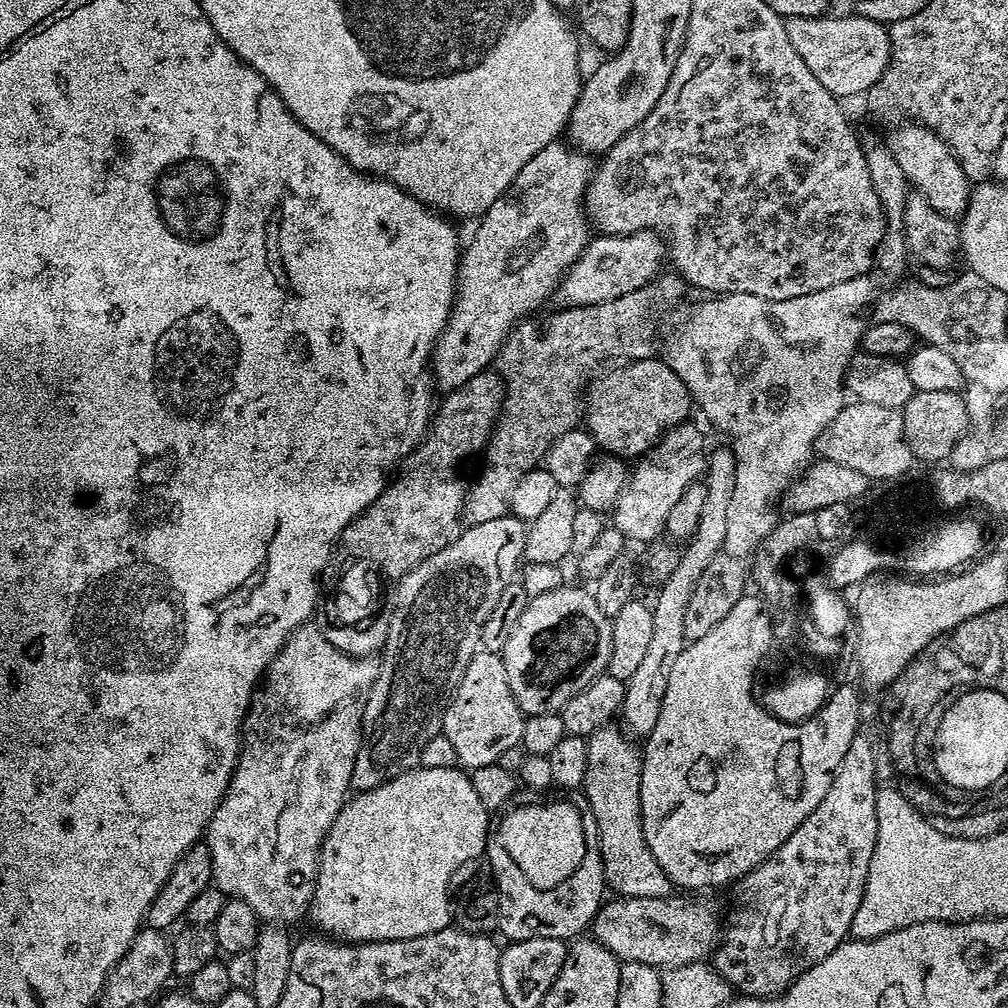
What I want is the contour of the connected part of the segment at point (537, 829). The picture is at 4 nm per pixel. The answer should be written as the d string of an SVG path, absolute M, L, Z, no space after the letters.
M577 798L556 800L553 804L524 804L521 808L511 808L499 817L500 825L497 828L495 825L490 836L491 843L495 845L502 842L501 850L512 858L516 871L520 872L525 883L539 891L560 885L586 860L586 850L590 850L584 848L584 826L586 814L590 810L587 803Z

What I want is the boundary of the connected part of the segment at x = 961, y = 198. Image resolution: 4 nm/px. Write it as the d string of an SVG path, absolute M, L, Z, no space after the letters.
M907 123L898 125L889 136L886 136L888 148L894 154L894 162L902 166L902 174L906 174L909 185L924 196L934 210L947 217L963 217L964 211L968 208L973 185L957 162L951 146L923 124Z

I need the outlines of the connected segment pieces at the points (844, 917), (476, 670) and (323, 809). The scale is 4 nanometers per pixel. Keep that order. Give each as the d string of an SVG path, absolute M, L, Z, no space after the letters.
M857 734L842 758L842 766L838 766L834 774L834 782L830 782L830 790L826 790L826 798L818 802L816 809L782 846L778 846L773 856L767 856L738 882L737 904L726 916L726 931L710 957L712 968L732 990L761 998L782 996L810 966L834 954L836 947L849 939L854 914L858 914L858 906L862 906L862 894L878 840L877 791L876 748L864 734Z
M481 650L466 666L462 682L458 682L452 699L448 701L442 721L442 735L450 738L459 763L471 770L497 763L500 755L510 750L510 746L520 744L525 719L510 690L510 682L506 682L503 655Z
M308 627L297 628L288 637L286 643L276 651L276 655L264 669L263 677L252 694L252 701L248 703L248 712L244 715L244 727L240 737L240 757L236 759L236 768L232 772L226 794L220 799L220 805L217 806L216 813L210 818L206 829L206 843L212 859L212 884L219 888L225 897L246 902L246 906L250 906L250 910L254 910L254 914L261 921L281 926L289 926L288 924L302 919L303 916L305 919L306 913L309 911L313 885L316 882L316 866L320 862L320 847L334 822L334 818L338 818L352 788L354 762L358 758L358 750L360 749L360 727L364 721L366 692L363 687L360 689L361 661L355 656L339 652L332 645L331 639L319 627Z

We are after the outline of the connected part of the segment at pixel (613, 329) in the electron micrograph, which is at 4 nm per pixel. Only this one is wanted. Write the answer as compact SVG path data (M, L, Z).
M653 282L634 290L630 294L622 294L622 298L614 298L610 302L602 302L594 306L578 306L556 310L556 313L541 328L535 328L532 322L519 325L500 347L498 372L506 381L506 395L502 407L502 415L497 419L496 426L489 436L483 449L484 469L480 477L467 489L464 498L463 519L468 524L490 522L493 518L509 515L510 501L514 486L522 482L527 472L531 472L543 461L548 447L562 434L573 431L582 420L582 393L586 385L593 379L599 364L607 360L612 362L631 362L646 360L653 355L652 336L648 331L652 328L652 311L656 303L665 296L672 300L676 296L676 288L668 284L663 288L660 282Z

